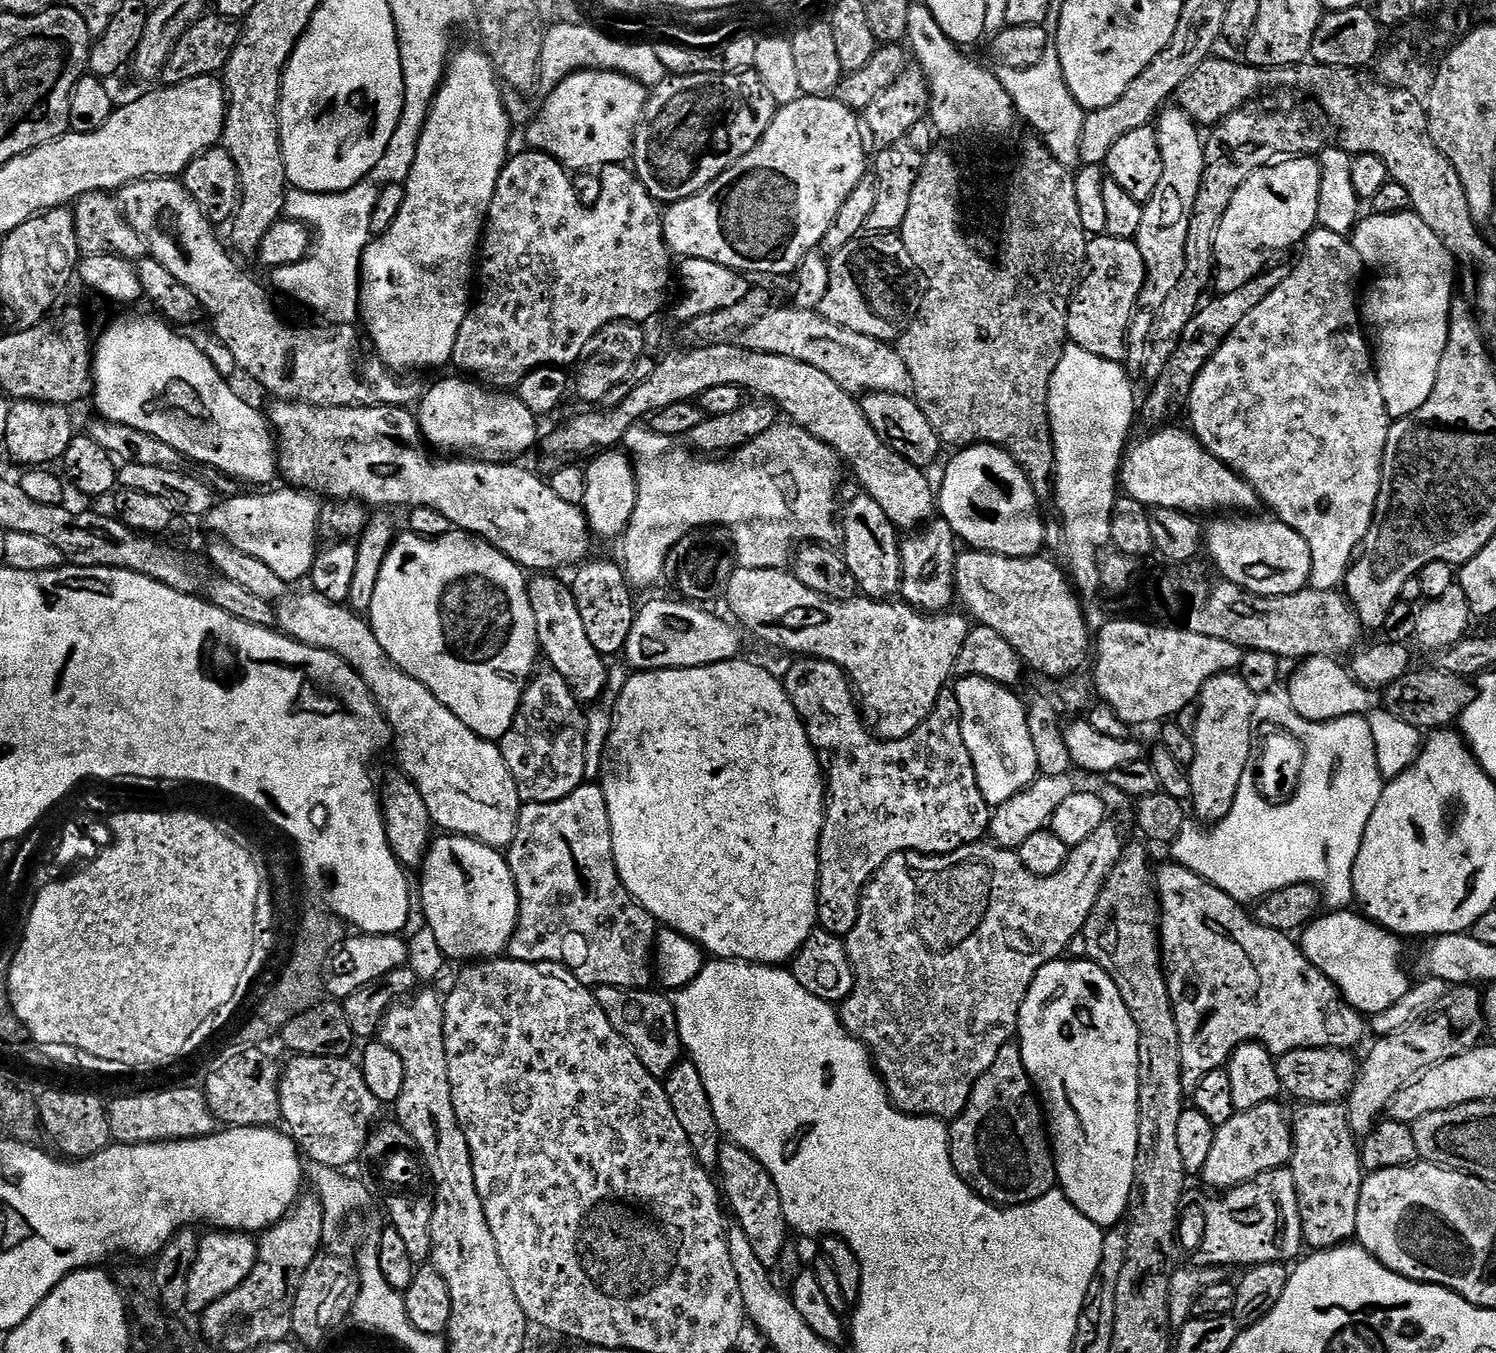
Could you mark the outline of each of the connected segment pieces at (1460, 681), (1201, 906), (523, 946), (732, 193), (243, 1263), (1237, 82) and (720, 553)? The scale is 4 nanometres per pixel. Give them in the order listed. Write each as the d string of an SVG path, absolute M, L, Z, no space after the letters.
M1410 670L1405 676L1398 678L1398 682L1383 689L1384 709L1394 714L1394 718L1402 718L1402 722L1410 722L1410 726L1421 730L1444 730L1455 725L1466 710L1466 706L1470 706L1470 702L1476 696L1475 687L1465 677L1455 676L1449 672L1416 671Z
M1167 862L1154 872L1154 883L1156 885L1156 895L1160 901L1160 955L1164 966L1164 974L1168 978L1168 989L1170 990L1170 998L1172 999L1172 1009L1174 1010L1174 1018L1178 1026L1178 1034L1180 1035L1180 1045L1182 1046L1182 1086L1186 1090L1194 1089L1198 1086L1198 1082L1202 1082L1202 1078L1206 1078L1206 1074L1210 1074L1214 1070L1224 1068L1229 1058L1234 1054L1234 1050L1238 1046L1249 1042L1259 1042L1268 1047L1268 1051L1273 1056L1279 1058L1285 1056L1288 1052L1293 1052L1299 1048L1347 1048L1355 1049L1355 1044L1364 1036L1364 1028L1366 1032L1366 1020L1361 1013L1350 1007L1340 991L1336 988L1334 982L1330 982L1330 978L1326 978L1315 968L1310 961L1304 956L1304 952L1300 948L1299 943L1289 933L1279 932L1278 930L1270 930L1266 926L1262 926L1253 916L1251 911L1248 912L1243 903L1234 899L1230 894L1226 894L1222 890L1218 890L1218 886L1214 886L1210 881L1204 880L1198 874L1191 872L1189 868L1184 868L1181 864L1175 862Z
M585 782L581 784L578 790L574 790L566 798L562 798L558 802L546 802L545 804L524 804L520 809L520 817L518 818L518 826L516 827L516 833L512 839L511 844L506 849L506 859L510 866L510 874L514 878L516 883L516 889L518 890L518 898L520 899L520 905L518 906L518 922L516 923L516 929L514 934L510 938L506 952L511 959L521 960L522 962L530 962L531 964L561 964L563 968L568 969L573 976L578 978L578 982L588 985L589 988L595 990L602 986L614 986L615 988L638 988L641 990L648 990L653 987L654 984L654 949L656 947L656 933L658 931L658 921L653 918L641 904L628 893L626 886L622 882L622 878L618 874L616 869L616 863L614 862L614 842L612 841L612 831L610 830L610 818L608 817L608 807L606 806L606 794L603 787L596 782Z
M802 94L794 102L779 105L776 109L776 117L770 122L766 134L762 134L758 146L754 146L754 150L750 150L750 154L738 158L738 162L731 164L721 176L714 178L714 182L710 182L698 194L680 200L677 204L667 205L662 219L664 241L669 252L676 258L705 259L706 262L721 264L722 267L728 267L733 272L741 274L761 272L764 276L784 276L787 272L795 273L802 261L819 249L822 238L826 238L826 230L830 230L830 222L834 222L834 218L838 218L838 210L842 210L842 202L846 202L846 198L850 198L854 186L858 186L858 182L862 182L862 178L869 171L870 156L864 146L864 139L860 133L861 127L861 117L857 113L851 112L846 106L842 106L842 102L838 102L832 96L805 96Z
M212 1230L201 1235L198 1252L186 1282L187 1311L202 1314L218 1298L226 1298L230 1290L236 1290L250 1276L250 1270L256 1265L256 1240L247 1232L229 1232L227 1230Z
M1210 58L1182 82L1182 86L1176 91L1174 100L1190 119L1195 120L1197 125L1215 126L1228 117L1231 112L1251 105L1252 100L1268 83L1271 82L1273 73L1252 67L1247 62L1235 64L1232 60L1216 60Z
M695 528L670 550L664 563L664 580L677 588L679 595L688 602L719 601L730 582L730 574L737 568L736 554L732 547L732 534L726 528Z

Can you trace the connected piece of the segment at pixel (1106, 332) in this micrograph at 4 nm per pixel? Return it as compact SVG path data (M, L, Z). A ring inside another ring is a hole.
M1107 234L1089 239L1086 271L1068 302L1069 341L1090 350L1090 354L1098 354L1098 358L1123 361L1128 354L1128 327L1143 291L1142 250L1138 250L1135 240L1119 240Z

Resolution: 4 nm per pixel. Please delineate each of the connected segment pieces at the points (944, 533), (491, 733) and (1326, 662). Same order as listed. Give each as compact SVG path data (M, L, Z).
M933 518L923 530L905 535L901 539L902 578L899 595L903 603L925 614L939 614L953 607L957 599L954 570L958 548L955 548L955 544L958 544L958 537L943 518Z
M453 530L437 540L427 540L411 534L403 535L397 535L393 539L392 548L386 554L386 562L382 562L382 574L378 574L378 586L374 586L374 602L370 609L370 623L374 634L378 642L382 642L382 650L386 650L389 658L402 671L410 674L410 678L416 678L418 682L422 682L422 686L426 686L426 690L430 690L430 694L434 694L434 698L438 698L438 702L442 702L442 706L446 706L446 710L450 710L454 718L466 722L466 726L470 726L474 734L498 742L506 734L506 730L512 728L524 688L537 671L536 656L538 660L541 655L525 569L514 563L506 554L499 552L493 544L487 544L485 540L467 532Z
M1309 656L1297 667L1300 669L1289 678L1286 699L1302 719L1324 724L1328 720L1347 716L1364 716L1375 704L1377 707L1377 693L1364 688L1345 665L1343 668L1339 664L1340 662L1331 656Z

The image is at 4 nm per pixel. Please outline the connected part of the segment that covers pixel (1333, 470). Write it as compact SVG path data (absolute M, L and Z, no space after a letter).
M1319 226L1308 233L1302 251L1304 253L1297 258L1296 265L1291 265L1282 286L1278 286L1278 290L1273 290L1265 300L1258 302L1258 306L1254 306L1254 310L1250 310L1250 314L1246 314L1246 318L1242 318L1242 322L1234 326L1226 342L1218 346L1218 350L1208 359L1204 369L1196 375L1196 381L1186 401L1186 409L1188 408L1188 416L1192 419L1190 431L1201 446L1210 454L1214 454L1214 458L1222 461L1227 468L1233 468L1256 491L1263 507L1268 507L1272 511L1269 513L1275 519L1302 534L1302 538L1306 538L1306 546L1310 546L1312 555L1308 583L1318 590L1331 592L1343 585L1344 577L1348 575L1348 569L1351 568L1353 559L1372 525L1378 502L1382 458L1386 450L1390 417L1386 410L1386 402L1382 402L1382 386L1378 386L1373 349L1369 341L1368 344L1364 341L1365 329L1362 327L1362 312L1358 307L1358 292L1356 296L1356 279L1359 278L1360 271L1365 271L1364 261L1360 259L1358 250L1348 236L1334 234L1334 230L1326 230Z

